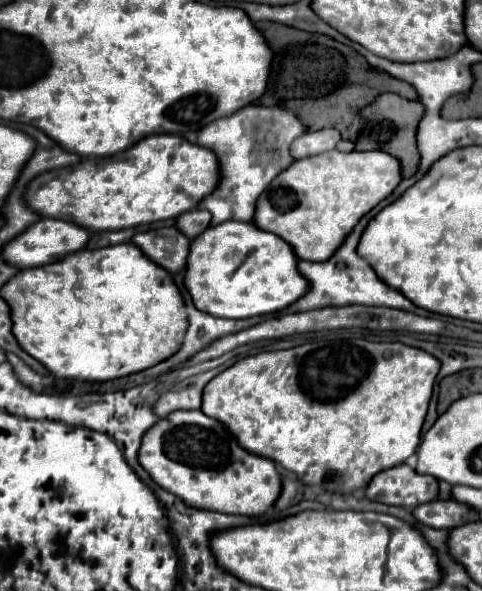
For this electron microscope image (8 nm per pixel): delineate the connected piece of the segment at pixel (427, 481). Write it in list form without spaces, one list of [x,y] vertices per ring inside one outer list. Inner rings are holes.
[[[409,464],[379,472],[365,490],[369,500],[415,508],[423,502],[431,502],[439,494],[439,484],[433,476],[417,474]]]

